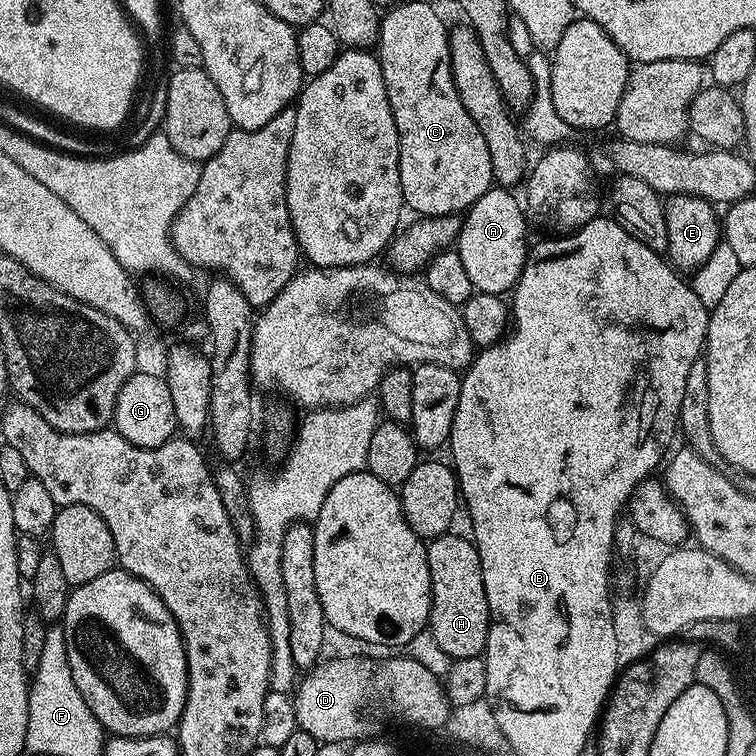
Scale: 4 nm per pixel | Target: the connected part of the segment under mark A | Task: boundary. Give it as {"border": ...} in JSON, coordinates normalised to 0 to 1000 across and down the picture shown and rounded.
{"border":[[[652,246],[612,282],[608,313],[603,317],[601,328],[607,333],[611,352],[616,352],[616,364],[622,366],[630,386],[655,392],[676,388],[701,343],[701,296],[689,266],[684,261],[683,266],[677,258],[671,249]]]}

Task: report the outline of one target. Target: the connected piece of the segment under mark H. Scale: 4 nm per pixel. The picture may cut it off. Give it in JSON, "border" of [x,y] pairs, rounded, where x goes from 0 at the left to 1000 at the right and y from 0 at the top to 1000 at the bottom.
{"border":[[[594,701],[563,720],[571,771],[571,806],[566,813],[566,831],[571,848],[587,861],[589,869],[606,874],[639,864],[646,848],[647,819],[632,728],[618,708],[602,709],[601,705]]]}

